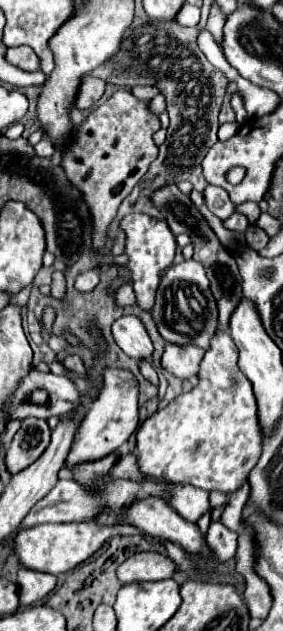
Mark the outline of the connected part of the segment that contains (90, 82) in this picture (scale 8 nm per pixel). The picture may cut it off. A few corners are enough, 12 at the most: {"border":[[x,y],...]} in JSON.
{"border":[[94,76],[82,78],[76,108],[90,108],[106,90]]}

